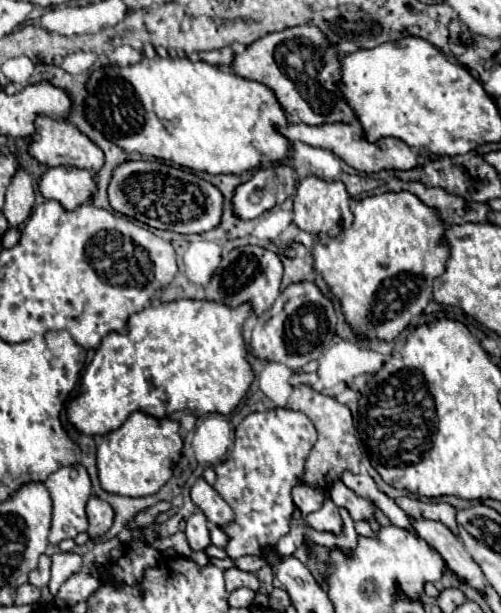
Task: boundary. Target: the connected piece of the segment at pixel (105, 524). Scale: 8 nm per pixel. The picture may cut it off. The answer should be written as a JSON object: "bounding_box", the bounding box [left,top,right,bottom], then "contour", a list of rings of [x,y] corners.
{"bounding_box":[85,496,113,538],"contour":[[[91,496],[85,512],[87,512],[87,520],[89,520],[89,530],[87,530],[89,538],[99,538],[111,528],[113,508],[105,500],[101,500],[97,496]]]}

